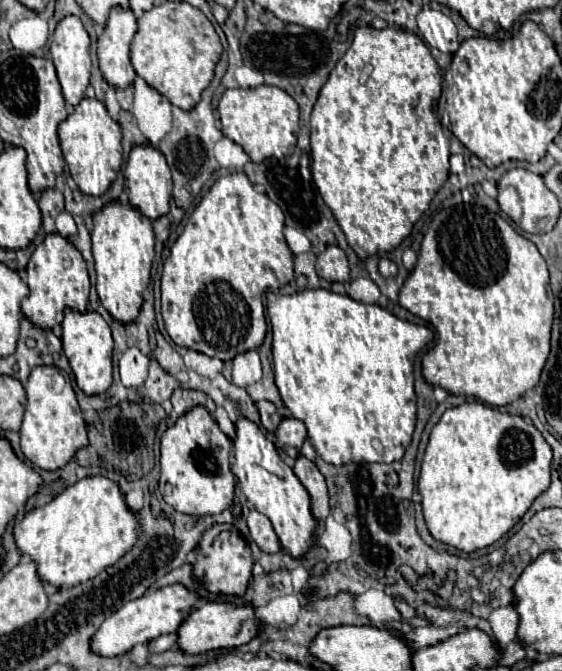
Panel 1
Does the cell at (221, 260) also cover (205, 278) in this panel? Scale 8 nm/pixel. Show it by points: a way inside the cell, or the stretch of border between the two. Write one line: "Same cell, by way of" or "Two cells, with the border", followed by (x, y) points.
Same cell, by way of (215, 271)

